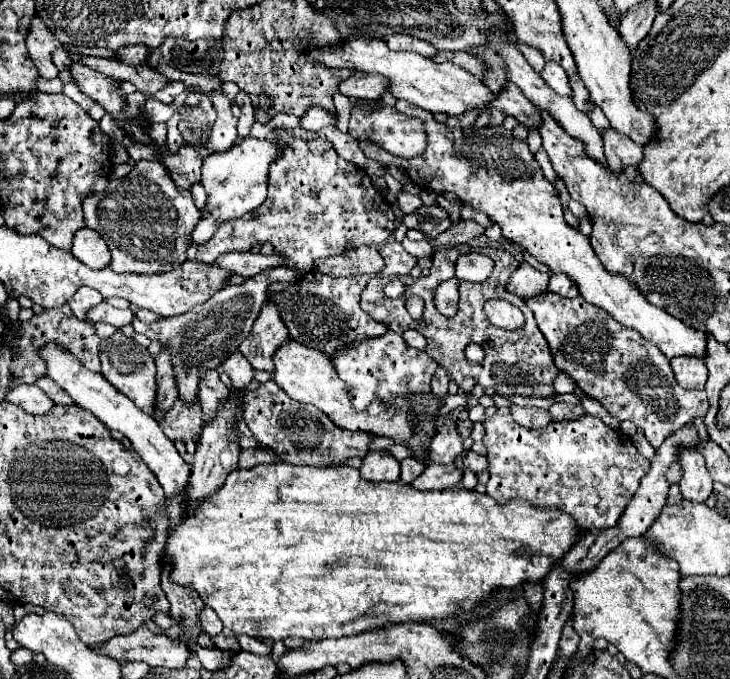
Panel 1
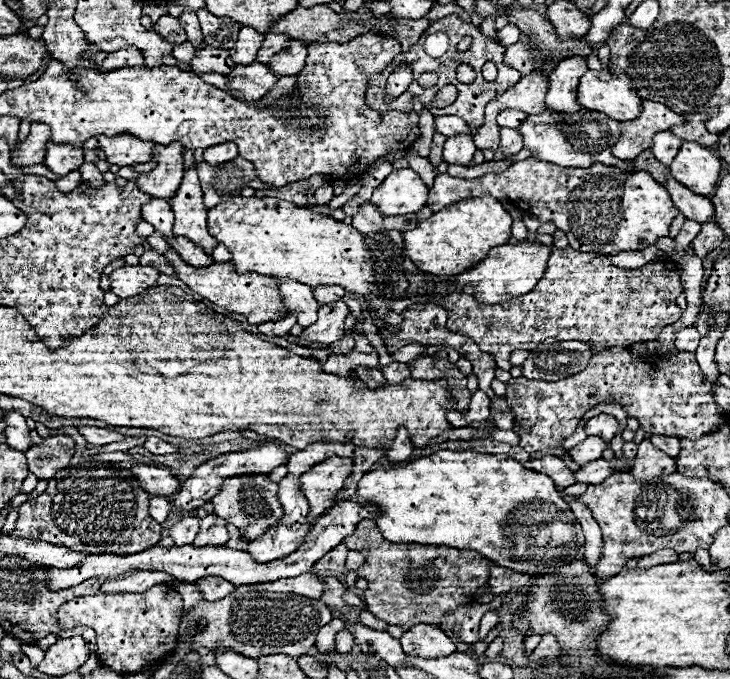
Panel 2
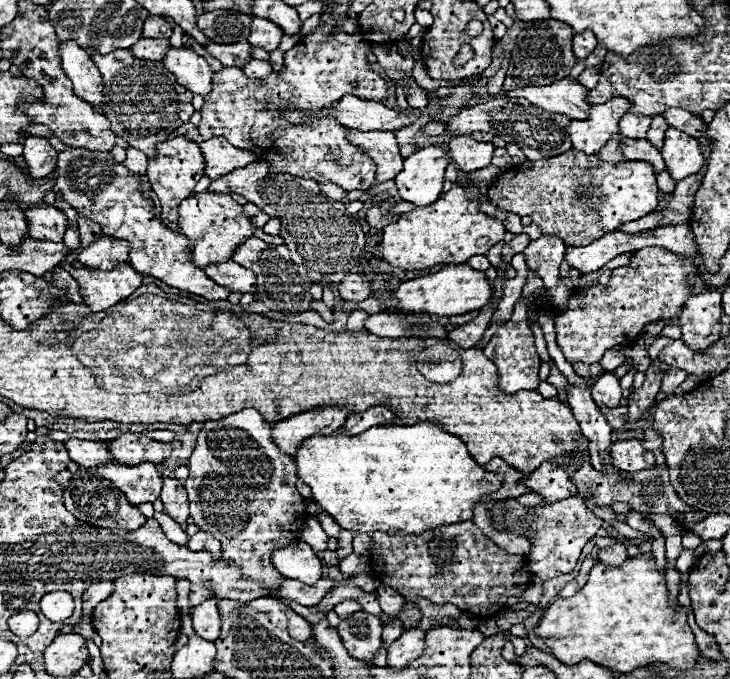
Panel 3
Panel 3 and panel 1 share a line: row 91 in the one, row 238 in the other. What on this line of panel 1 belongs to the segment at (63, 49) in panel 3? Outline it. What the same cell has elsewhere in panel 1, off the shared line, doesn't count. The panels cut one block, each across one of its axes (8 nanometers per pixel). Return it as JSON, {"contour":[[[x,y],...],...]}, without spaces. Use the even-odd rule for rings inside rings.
{"contour":[[[86,226],[80,228],[80,232],[76,232],[72,254],[92,270],[104,268],[110,262],[110,250],[102,240],[102,236]]]}

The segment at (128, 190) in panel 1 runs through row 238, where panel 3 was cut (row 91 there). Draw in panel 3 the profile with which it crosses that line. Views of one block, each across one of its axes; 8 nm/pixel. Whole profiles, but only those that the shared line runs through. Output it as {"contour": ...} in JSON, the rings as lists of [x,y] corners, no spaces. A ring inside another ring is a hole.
{"contour":[[[114,50],[106,56],[94,54],[92,62],[98,66],[104,82],[104,116],[112,124],[112,132],[124,138],[130,146],[142,150],[148,158],[156,158],[156,144],[166,142],[170,134],[190,120],[196,112],[192,106],[192,92],[184,90],[160,62],[138,60],[130,50]]]}

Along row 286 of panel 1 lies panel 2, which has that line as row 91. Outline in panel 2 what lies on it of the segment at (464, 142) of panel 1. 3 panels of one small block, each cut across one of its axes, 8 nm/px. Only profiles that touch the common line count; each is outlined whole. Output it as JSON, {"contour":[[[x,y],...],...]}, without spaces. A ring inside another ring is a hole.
{"contour":[[[588,70],[578,84],[578,102],[588,110],[604,112],[624,122],[624,118],[636,118],[636,114],[640,114],[642,98],[624,72],[610,74],[608,70]]]}

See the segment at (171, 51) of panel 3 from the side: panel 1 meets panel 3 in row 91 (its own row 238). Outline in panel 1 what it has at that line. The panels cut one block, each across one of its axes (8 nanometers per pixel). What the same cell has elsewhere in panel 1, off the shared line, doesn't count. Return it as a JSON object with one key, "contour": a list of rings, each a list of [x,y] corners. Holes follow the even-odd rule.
{"contour":[[[244,138],[238,146],[232,146],[228,152],[208,154],[202,164],[202,186],[206,190],[206,206],[202,210],[200,222],[192,230],[190,244],[204,244],[220,228],[220,224],[244,216],[260,208],[266,200],[266,186],[268,186],[268,166],[278,158],[278,144],[272,140],[258,140],[258,138]]]}

